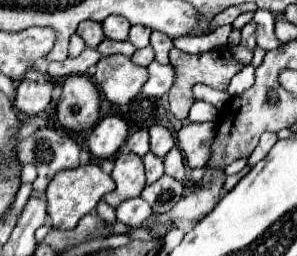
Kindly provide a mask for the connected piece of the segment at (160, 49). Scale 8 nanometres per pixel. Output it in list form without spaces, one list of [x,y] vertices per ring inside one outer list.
[[[152,32],[152,36],[150,36],[150,46],[152,46],[154,52],[156,52],[156,62],[168,64],[168,52],[170,52],[170,48],[174,46],[172,40],[170,40],[166,34]]]

